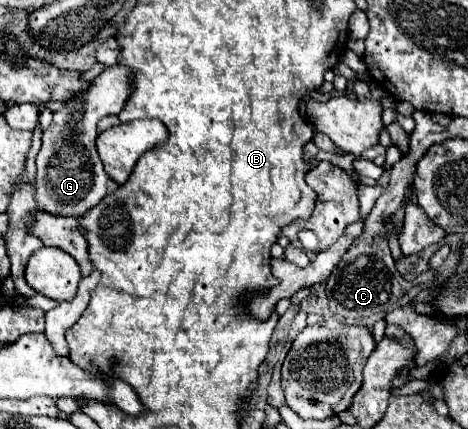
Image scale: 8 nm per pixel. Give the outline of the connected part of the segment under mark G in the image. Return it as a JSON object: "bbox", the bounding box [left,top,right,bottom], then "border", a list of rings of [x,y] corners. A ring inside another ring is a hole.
{"bbox":[34,64,132,218],"border":[[[114,64],[104,68],[104,72],[88,84],[86,92],[78,92],[74,100],[68,100],[54,114],[54,120],[42,136],[42,148],[36,156],[38,172],[34,180],[34,200],[40,212],[80,218],[108,194],[108,176],[96,152],[96,126],[100,118],[120,114],[128,100],[126,96],[132,92],[130,86],[132,70]]]}

